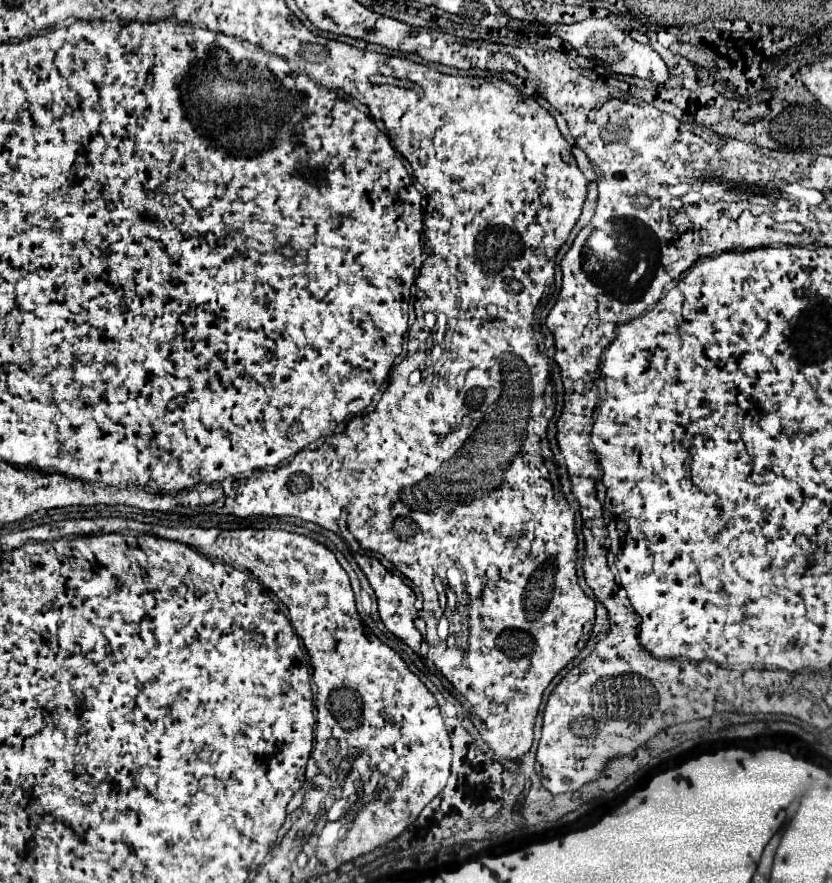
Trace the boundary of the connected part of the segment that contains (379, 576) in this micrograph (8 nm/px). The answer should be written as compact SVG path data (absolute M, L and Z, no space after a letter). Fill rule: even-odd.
M356 553L353 554L358 567L366 575L366 579L370 581L370 585L372 585L376 597L378 597L378 613L380 613L380 619L386 625L386 629L390 633L394 633L398 639L402 639L408 647L418 649L418 645L422 643L422 635L414 627L414 619L416 619L416 609L414 609L416 595L414 595L414 591L402 581L402 577L394 569L386 569L386 565L382 565L380 557L374 557L374 555L368 553L368 561L362 561L361 556L357 556Z

